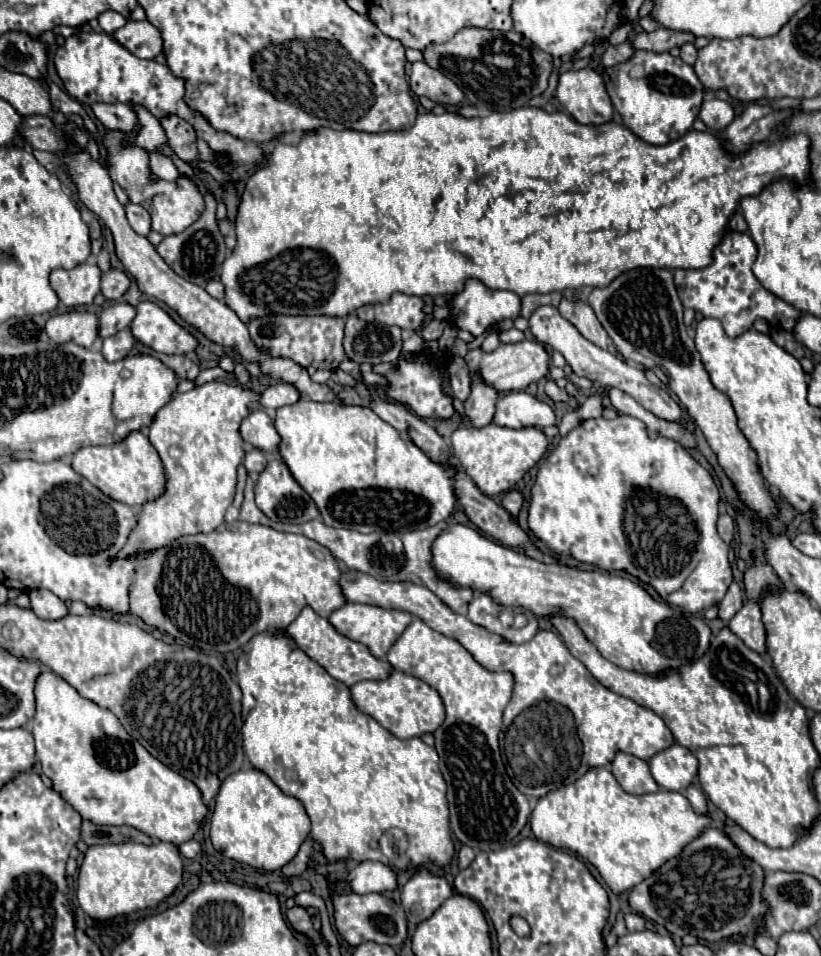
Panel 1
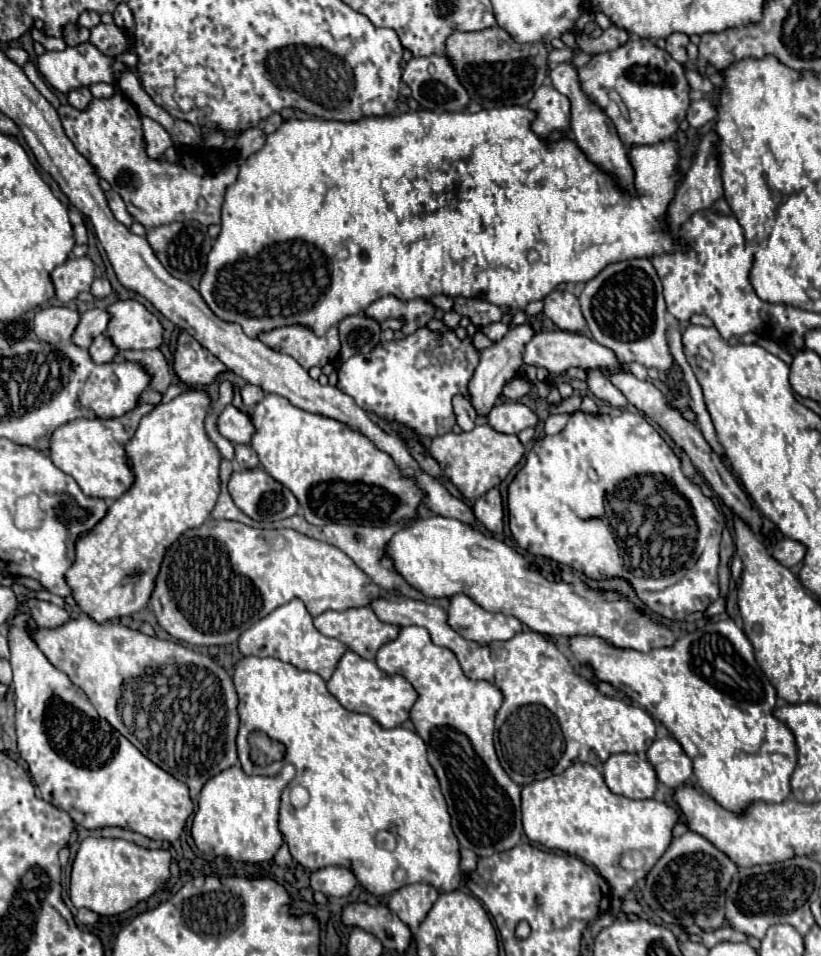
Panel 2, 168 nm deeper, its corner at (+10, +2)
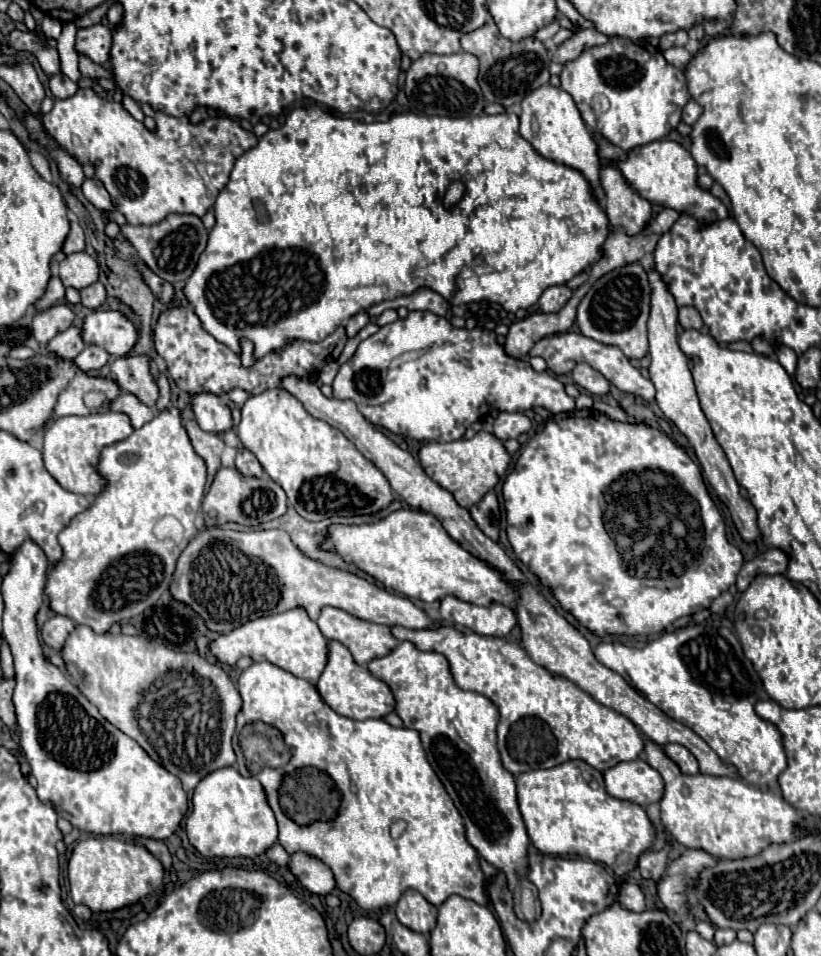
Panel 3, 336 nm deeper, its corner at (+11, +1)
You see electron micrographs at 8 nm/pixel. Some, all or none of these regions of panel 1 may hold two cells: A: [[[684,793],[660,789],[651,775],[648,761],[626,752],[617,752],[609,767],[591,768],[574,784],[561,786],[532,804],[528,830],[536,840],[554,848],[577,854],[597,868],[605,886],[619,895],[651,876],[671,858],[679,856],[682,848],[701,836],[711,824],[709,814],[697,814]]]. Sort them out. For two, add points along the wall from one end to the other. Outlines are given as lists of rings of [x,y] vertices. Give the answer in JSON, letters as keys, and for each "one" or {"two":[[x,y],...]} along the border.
{"A":{"two":[[609,767],[616,781],[629,793],[641,794],[659,790]]}}

